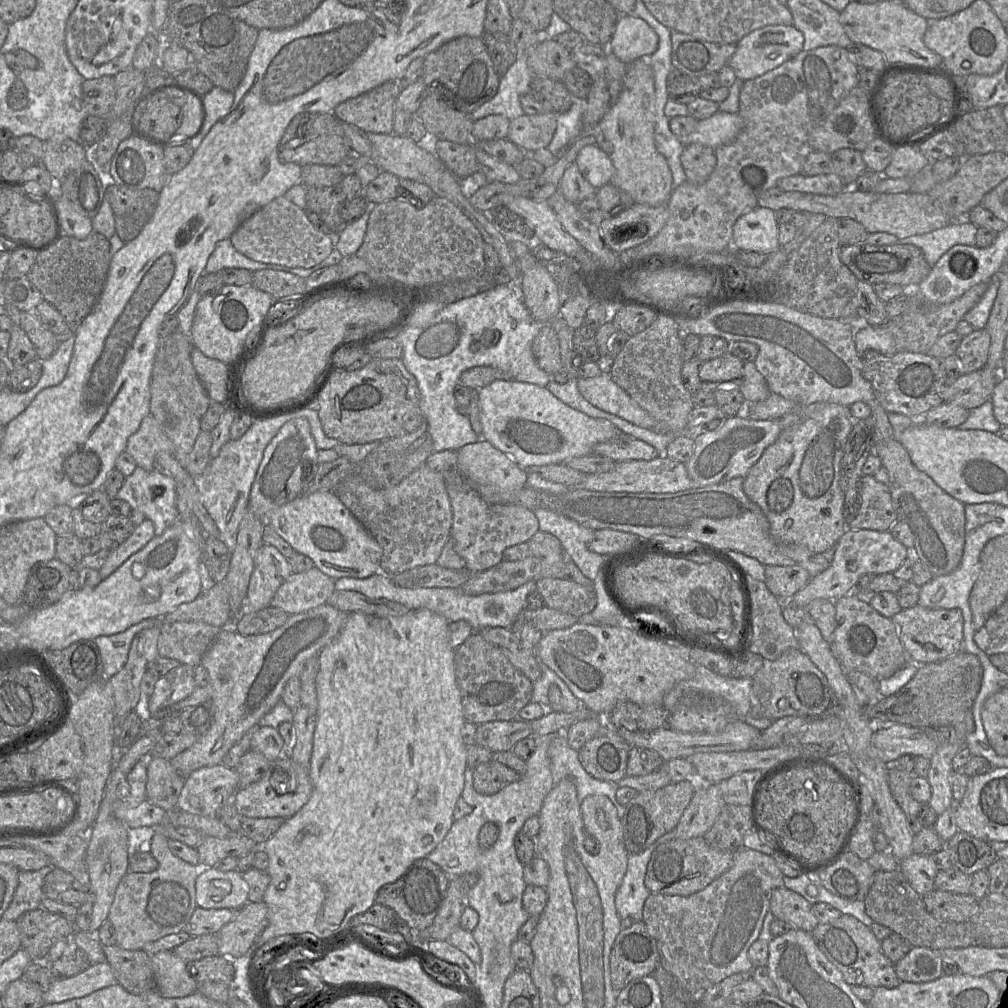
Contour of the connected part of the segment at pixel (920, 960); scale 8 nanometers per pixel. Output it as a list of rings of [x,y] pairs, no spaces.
[[[921,946],[912,947],[894,964],[894,969],[901,982],[925,983],[943,975],[942,959],[938,951]]]

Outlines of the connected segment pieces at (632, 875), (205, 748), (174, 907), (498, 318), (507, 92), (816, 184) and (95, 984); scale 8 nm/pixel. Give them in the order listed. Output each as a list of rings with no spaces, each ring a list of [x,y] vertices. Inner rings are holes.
[[[655,842],[643,852],[628,854],[628,865],[624,878],[615,894],[615,907],[620,919],[643,920],[643,907],[650,891],[645,886],[645,876],[652,853],[657,848]]]
[[[322,604],[305,612],[290,615],[282,626],[266,634],[244,636],[238,633],[237,628],[236,631],[221,629],[200,662],[210,678],[211,702],[214,706],[213,722],[190,748],[170,760],[173,768],[183,777],[187,777],[199,768],[220,764],[229,749],[281,700],[288,680],[292,677],[299,678],[306,662],[313,656],[320,656],[324,647],[337,637],[347,616],[348,613],[344,611],[329,604]]]
[[[155,829],[155,834],[147,841],[147,849],[157,860],[158,867],[151,872],[128,872],[121,879],[115,892],[113,903],[108,913],[108,920],[113,924],[119,947],[125,950],[143,950],[143,947],[152,941],[164,936],[184,931],[190,920],[196,903],[195,883],[202,867],[194,866],[175,856],[168,846],[168,837],[162,830]]]
[[[499,282],[474,296],[445,304],[438,314],[423,326],[408,327],[404,324],[393,333],[396,334],[395,339],[402,346],[402,361],[406,369],[417,380],[420,391],[419,407],[432,437],[433,451],[457,451],[461,447],[479,440],[479,436],[473,431],[468,417],[457,411],[454,388],[459,383],[459,378],[463,371],[476,366],[491,366],[500,369],[507,377],[513,380],[547,387],[555,397],[566,405],[588,416],[607,419],[621,432],[643,440],[656,448],[659,453],[665,453],[667,446],[681,433],[652,431],[605,412],[592,405],[581,395],[577,386],[579,376],[569,379],[564,384],[559,384],[552,379],[551,375],[538,366],[532,351],[532,343],[538,335],[541,326],[542,323],[533,317],[524,304],[520,284]]]
[[[520,53],[506,74],[500,78],[496,95],[471,113],[472,120],[475,122],[489,115],[502,115],[514,120],[525,114],[520,97],[530,92],[533,77],[527,63],[527,53]]]
[[[834,173],[815,176],[792,175],[779,179],[776,187],[783,191],[798,191],[826,196],[839,194],[846,189],[842,180]]]
[[[108,962],[91,964],[77,975],[57,978],[49,989],[43,992],[43,1000],[45,1004],[60,1003],[87,996],[116,983],[114,971]]]

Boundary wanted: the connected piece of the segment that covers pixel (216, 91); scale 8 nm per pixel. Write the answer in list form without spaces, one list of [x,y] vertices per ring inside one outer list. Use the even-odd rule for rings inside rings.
[[[214,86],[205,95],[200,95],[204,106],[204,122],[193,145],[200,143],[212,126],[224,118],[231,110],[235,100],[234,92]]]

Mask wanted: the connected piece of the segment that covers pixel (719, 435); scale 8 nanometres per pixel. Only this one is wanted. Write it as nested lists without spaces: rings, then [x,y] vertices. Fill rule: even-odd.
[[[730,416],[721,428],[699,433],[694,439],[693,455],[685,463],[694,488],[745,477],[764,450],[778,439],[781,431],[781,418],[754,420]]]

